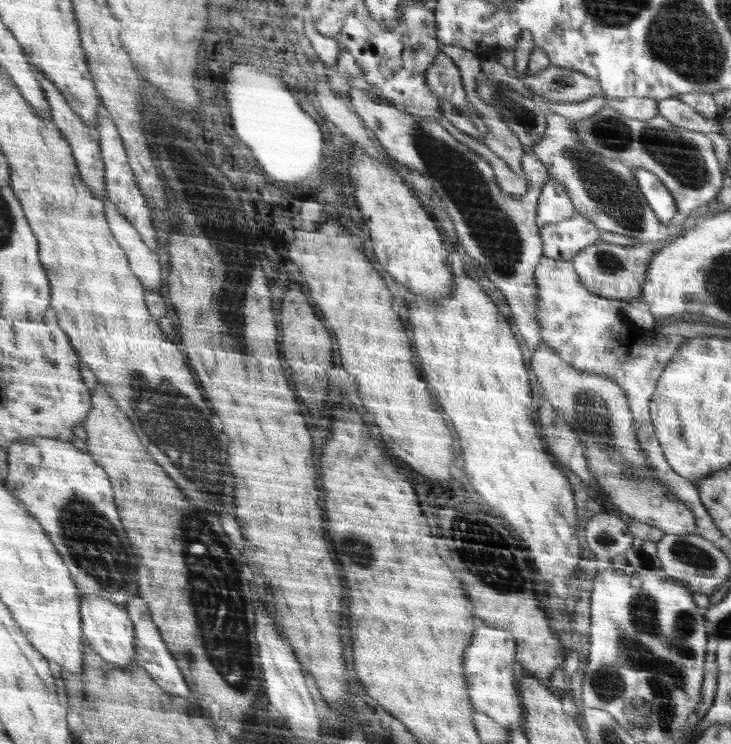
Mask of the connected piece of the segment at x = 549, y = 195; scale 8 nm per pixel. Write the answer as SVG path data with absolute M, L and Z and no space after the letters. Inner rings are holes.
M549 178L542 186L537 204L538 219L536 224L539 227L570 219L576 213L574 204L572 204L571 197L568 196L568 191L564 189L564 185L552 178Z

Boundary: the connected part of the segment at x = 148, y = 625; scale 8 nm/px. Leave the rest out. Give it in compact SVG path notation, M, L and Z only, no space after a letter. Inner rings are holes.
M132 598L128 602L127 608L131 613L132 620L136 625L136 649L138 649L138 664L142 668L146 668L154 677L159 685L163 685L168 692L176 694L176 696L190 696L190 688L184 680L184 671L180 668L180 663L176 660L176 656L172 654L172 649L168 647L167 640L160 630L159 624L156 624L154 616L151 614L150 605L144 598Z

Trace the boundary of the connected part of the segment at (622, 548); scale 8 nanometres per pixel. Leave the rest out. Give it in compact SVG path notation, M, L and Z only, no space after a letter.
M596 514L586 524L586 542L588 542L588 548L598 558L606 554L606 558L610 560L612 556L624 554L632 546L634 538L635 536L629 532L628 520L625 517L618 517L612 514Z

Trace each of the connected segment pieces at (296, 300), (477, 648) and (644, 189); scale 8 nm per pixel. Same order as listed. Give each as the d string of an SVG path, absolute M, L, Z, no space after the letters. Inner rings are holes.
M290 286L282 300L282 334L284 334L284 360L288 362L292 370L292 380L296 384L296 392L300 392L300 398L306 406L322 408L322 402L328 398L328 374L334 368L334 356L332 346L334 340L314 314L312 306L306 302L306 296L302 294L300 286Z
M482 626L480 636L472 640L472 652L468 652L468 684L472 684L472 700L476 700L476 710L494 718L498 724L510 728L522 722L520 694L514 686L516 676L512 664L516 662L516 640L508 630Z
M645 168L634 169L634 176L639 184L638 189L647 198L647 202L656 212L656 216L665 225L671 226L670 222L676 214L677 208L668 188L656 174Z

